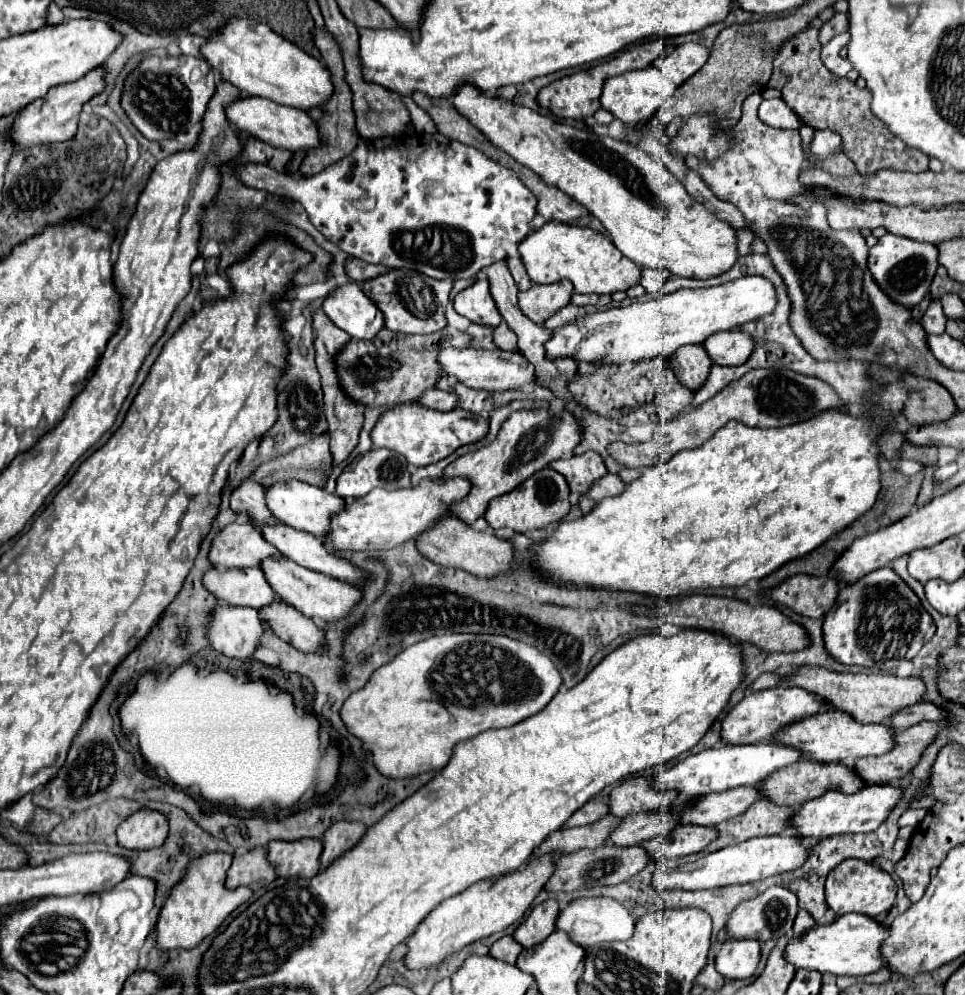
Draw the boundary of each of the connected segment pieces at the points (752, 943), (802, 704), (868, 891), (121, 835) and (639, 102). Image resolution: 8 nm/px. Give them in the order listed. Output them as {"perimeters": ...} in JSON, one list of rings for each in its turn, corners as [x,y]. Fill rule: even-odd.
{"perimeters":[[[[726,939],[716,953],[716,971],[728,979],[750,977],[760,961],[760,943],[756,939]]],[[[770,687],[764,691],[756,691],[746,695],[742,701],[738,701],[722,719],[720,737],[728,745],[752,745],[760,741],[770,741],[770,737],[782,729],[784,725],[790,725],[794,721],[800,721],[806,715],[818,713],[822,707],[826,707],[814,693],[808,693],[800,687]]],[[[860,859],[842,861],[836,869],[830,871],[826,879],[826,903],[836,915],[862,913],[872,919],[878,919],[890,911],[890,907],[894,905],[894,897],[896,897],[894,879],[886,871]]],[[[150,809],[136,811],[116,831],[118,845],[130,851],[160,847],[166,837],[168,837],[168,819],[158,811]]],[[[656,67],[640,69],[640,71],[628,71],[624,75],[610,77],[604,81],[600,103],[606,111],[610,111],[616,119],[620,119],[626,127],[636,127],[652,119],[652,115],[658,111],[658,107],[676,91],[676,85],[666,79]]]]}

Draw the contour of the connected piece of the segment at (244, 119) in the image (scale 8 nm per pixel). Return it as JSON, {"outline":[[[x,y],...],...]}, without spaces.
{"outline":[[[244,95],[244,97],[236,99],[236,101],[232,101],[224,111],[226,111],[228,121],[238,131],[244,131],[244,133],[268,143],[268,145],[274,145],[274,147],[280,147],[280,149],[290,149],[290,151],[298,151],[302,147],[318,147],[320,145],[320,135],[318,135],[316,123],[300,109],[280,107],[278,103],[272,103],[268,99]]]}

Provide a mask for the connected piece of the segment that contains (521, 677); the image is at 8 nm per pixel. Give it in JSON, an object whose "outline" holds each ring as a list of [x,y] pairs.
{"outline":[[[448,633],[424,639],[404,649],[392,663],[374,671],[368,683],[354,691],[340,709],[350,735],[362,741],[362,749],[374,755],[374,767],[390,779],[416,777],[426,771],[440,771],[458,741],[472,739],[482,731],[512,727],[538,711],[558,693],[562,677],[554,663],[536,647],[502,635]]]}

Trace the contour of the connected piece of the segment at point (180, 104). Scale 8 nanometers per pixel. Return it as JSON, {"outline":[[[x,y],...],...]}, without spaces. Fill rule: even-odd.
{"outline":[[[144,57],[138,67],[124,79],[124,89],[122,89],[122,99],[120,105],[124,109],[124,113],[128,115],[128,119],[134,123],[134,127],[150,141],[164,141],[164,139],[172,139],[180,133],[188,133],[194,125],[198,125],[206,113],[208,101],[212,99],[212,95],[216,93],[216,75],[210,69],[210,65],[202,59],[202,57]],[[194,67],[200,67],[202,71],[202,79],[198,83],[190,81],[190,71]]]}

